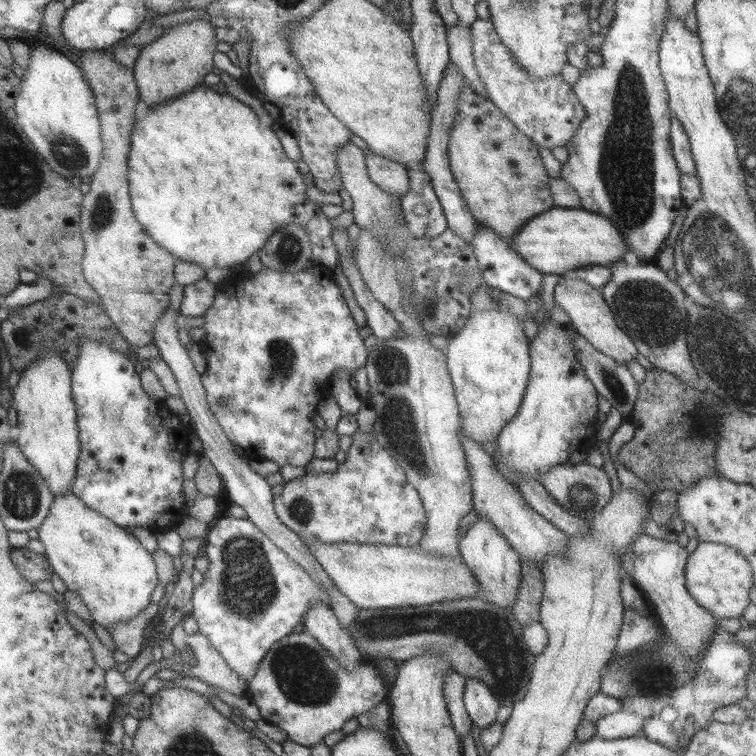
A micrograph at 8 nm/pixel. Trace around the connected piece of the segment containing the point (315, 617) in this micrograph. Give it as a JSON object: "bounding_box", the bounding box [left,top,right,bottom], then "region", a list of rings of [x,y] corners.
{"bounding_box":[304,604,364,666],"region":[[[313,604],[304,617],[305,632],[319,640],[319,645],[334,656],[342,666],[355,666],[364,661],[364,655],[355,645],[349,632],[341,625],[327,604]]]}

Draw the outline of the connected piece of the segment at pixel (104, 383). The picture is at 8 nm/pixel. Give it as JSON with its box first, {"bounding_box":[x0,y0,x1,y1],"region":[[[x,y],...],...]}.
{"bounding_box":[71,339,190,528],"region":[[[86,339],[78,352],[78,363],[73,370],[71,393],[76,404],[81,451],[72,491],[84,504],[125,528],[152,526],[166,528],[178,525],[187,514],[183,495],[182,456],[190,450],[190,432],[182,430],[182,418],[172,413],[165,402],[152,400],[142,389],[141,376],[136,373],[135,360],[120,351]]]}

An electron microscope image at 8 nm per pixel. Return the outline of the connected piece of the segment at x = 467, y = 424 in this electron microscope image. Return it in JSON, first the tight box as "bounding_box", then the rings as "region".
{"bounding_box":[446,308,530,447],"region":[[[474,308],[463,327],[450,337],[446,362],[458,404],[460,429],[474,442],[489,447],[518,414],[530,378],[530,344],[517,318],[507,310],[495,308]]]}

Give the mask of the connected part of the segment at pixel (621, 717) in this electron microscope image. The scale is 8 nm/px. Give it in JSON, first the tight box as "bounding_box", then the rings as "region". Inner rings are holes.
{"bounding_box":[595,710,643,740],"region":[[[620,710],[599,718],[595,722],[595,733],[604,740],[630,738],[641,734],[642,723],[643,718],[639,714]]]}

